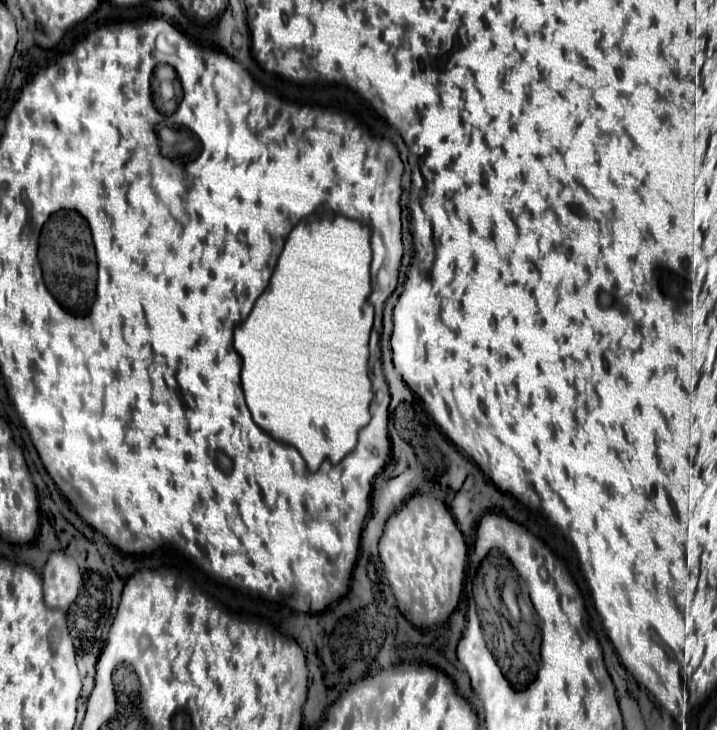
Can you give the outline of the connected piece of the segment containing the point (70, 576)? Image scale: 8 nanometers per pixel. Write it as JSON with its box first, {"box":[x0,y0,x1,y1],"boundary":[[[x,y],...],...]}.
{"box":[43,550,83,610],"boundary":[[[61,550],[51,552],[43,568],[45,606],[67,610],[79,596],[81,586],[83,586],[83,578],[79,574],[79,566],[75,558]]]}

